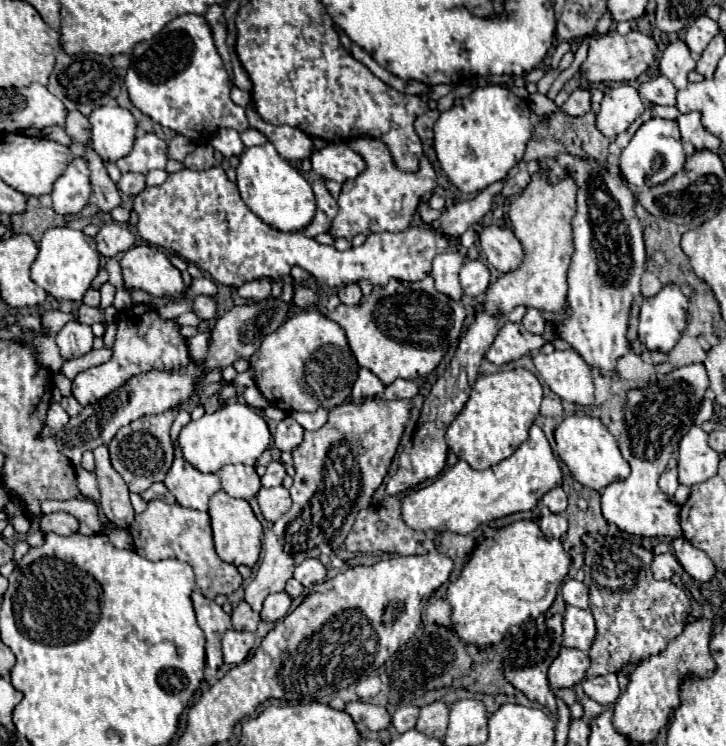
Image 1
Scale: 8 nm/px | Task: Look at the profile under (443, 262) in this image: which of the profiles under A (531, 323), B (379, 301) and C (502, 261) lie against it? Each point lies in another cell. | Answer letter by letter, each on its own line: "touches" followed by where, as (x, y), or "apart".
A: apart
B: touches (440, 291)
C: apart

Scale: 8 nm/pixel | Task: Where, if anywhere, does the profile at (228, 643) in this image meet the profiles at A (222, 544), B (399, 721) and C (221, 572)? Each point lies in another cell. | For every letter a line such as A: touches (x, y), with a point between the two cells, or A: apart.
A: apart
B: apart
C: apart

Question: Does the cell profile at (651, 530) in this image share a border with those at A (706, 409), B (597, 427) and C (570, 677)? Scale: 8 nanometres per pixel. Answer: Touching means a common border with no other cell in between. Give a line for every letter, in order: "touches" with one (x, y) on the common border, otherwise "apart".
A: touches (698, 410)
B: touches (627, 463)
C: apart

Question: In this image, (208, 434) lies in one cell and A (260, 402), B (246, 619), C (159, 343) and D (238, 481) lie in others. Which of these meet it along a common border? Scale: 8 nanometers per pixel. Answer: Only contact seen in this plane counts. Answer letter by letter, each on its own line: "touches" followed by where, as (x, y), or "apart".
A: touches (250, 406)
B: apart
C: apart
D: touches (236, 463)

